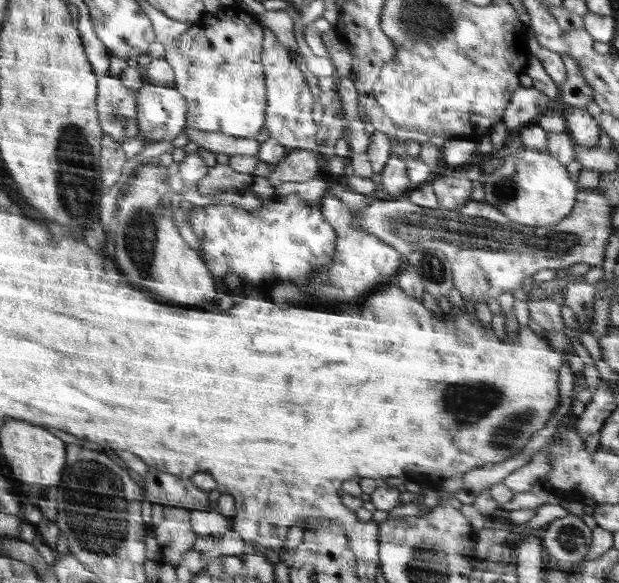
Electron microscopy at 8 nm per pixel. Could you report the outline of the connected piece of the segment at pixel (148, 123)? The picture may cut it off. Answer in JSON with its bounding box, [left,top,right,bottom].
[135,82,187,141]

